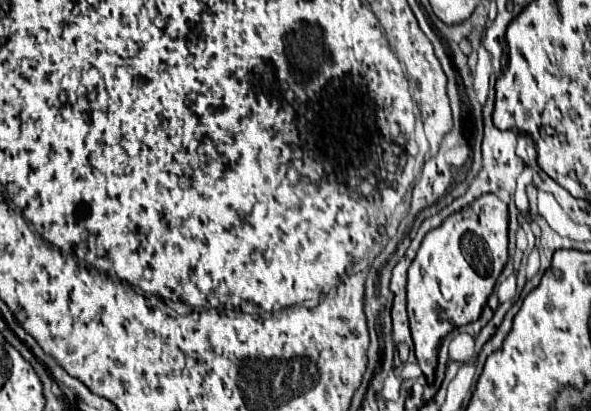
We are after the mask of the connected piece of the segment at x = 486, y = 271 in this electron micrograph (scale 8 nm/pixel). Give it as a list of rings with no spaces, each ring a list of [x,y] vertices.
[[[484,194],[452,216],[448,216],[442,226],[430,230],[420,244],[416,258],[408,268],[408,316],[410,330],[416,344],[418,366],[424,372],[428,384],[434,384],[434,372],[438,364],[438,348],[448,332],[468,322],[480,318],[494,284],[508,262],[508,206],[500,202],[494,194]]]

